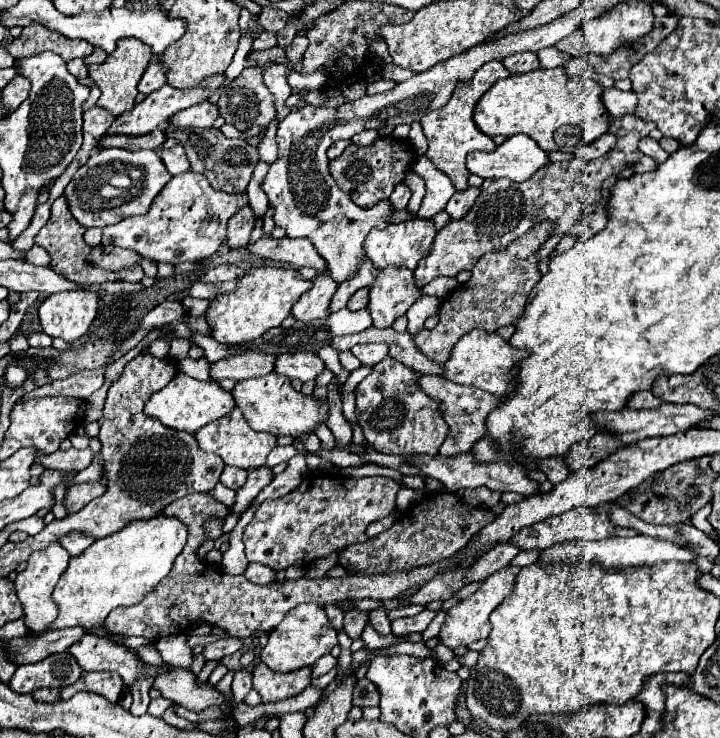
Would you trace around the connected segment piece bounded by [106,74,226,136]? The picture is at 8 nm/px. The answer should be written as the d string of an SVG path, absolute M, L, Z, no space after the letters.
M212 74L208 78L204 78L200 84L196 84L196 88L190 88L190 90L180 90L180 88L172 88L170 84L164 84L160 90L148 94L140 104L136 104L136 108L132 108L132 112L126 112L124 116L118 116L112 126L108 128L106 136L114 136L114 134L124 134L124 136L144 136L156 128L164 128L168 124L168 120L180 112L180 110L186 110L194 104L200 104L200 102L206 102L224 82L224 74Z

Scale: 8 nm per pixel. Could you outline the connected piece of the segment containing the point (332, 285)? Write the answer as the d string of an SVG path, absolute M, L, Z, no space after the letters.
M318 274L312 280L312 288L308 292L304 292L302 298L296 302L296 306L292 308L292 314L300 322L318 320L318 318L328 316L328 304L332 300L336 288L338 288L338 284L328 274Z

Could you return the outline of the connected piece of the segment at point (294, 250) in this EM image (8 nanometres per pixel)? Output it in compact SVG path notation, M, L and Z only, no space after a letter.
M262 236L256 244L248 246L248 250L256 256L262 256L274 262L286 262L294 268L310 266L318 272L326 270L326 260L316 252L310 240L292 240L292 238L274 240L272 236Z

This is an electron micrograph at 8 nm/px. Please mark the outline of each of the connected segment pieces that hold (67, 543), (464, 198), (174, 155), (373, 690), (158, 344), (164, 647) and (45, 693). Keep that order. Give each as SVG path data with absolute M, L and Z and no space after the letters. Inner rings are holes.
M76 534L76 536L64 536L64 540L60 540L60 542L72 556L76 556L76 554L82 554L94 540L88 538L88 536Z
M468 188L464 192L456 192L446 206L446 212L450 214L450 218L462 220L468 214L468 210L472 208L474 200L478 198L478 192L480 192L480 188Z
M180 144L174 146L174 148L170 148L170 150L162 150L160 158L162 158L162 162L166 164L166 168L168 168L168 172L172 176L190 170L190 162L188 162L188 158L184 154L184 148Z
M366 678L358 680L356 686L354 686L354 700L352 700L352 704L366 708L366 706L378 706L378 702L380 702L378 688Z
M154 340L144 352L152 354L152 356L156 356L156 358L166 358L166 356L168 356L168 350L170 350L168 344L164 344L162 340Z
M184 634L160 638L156 642L156 650L160 652L160 656L166 664L176 664L176 666L184 666L184 668L190 668L190 664L192 664L192 650L188 648Z
M40 688L32 696L36 702L58 702L60 700L60 688Z

